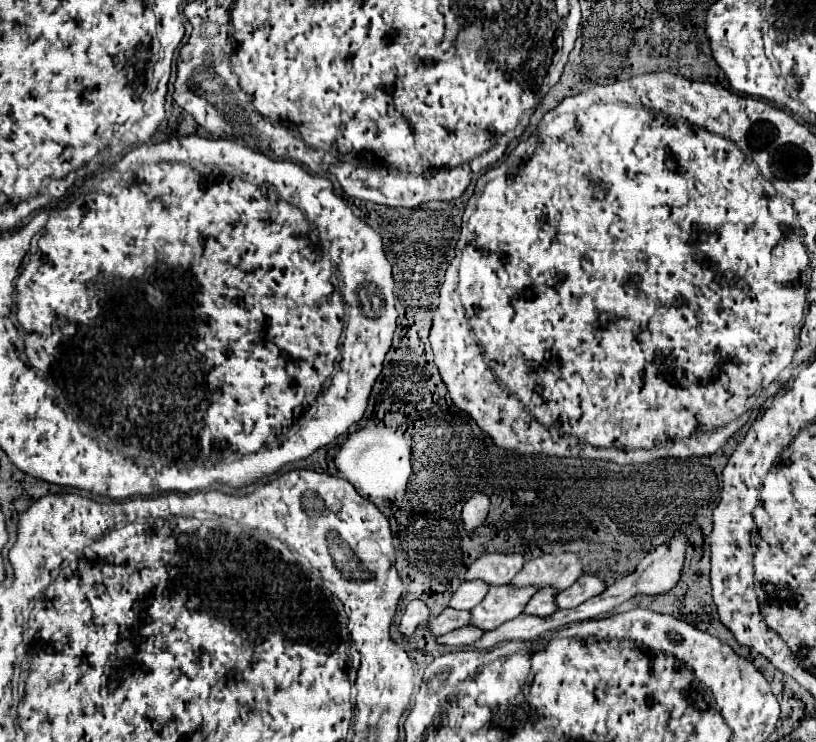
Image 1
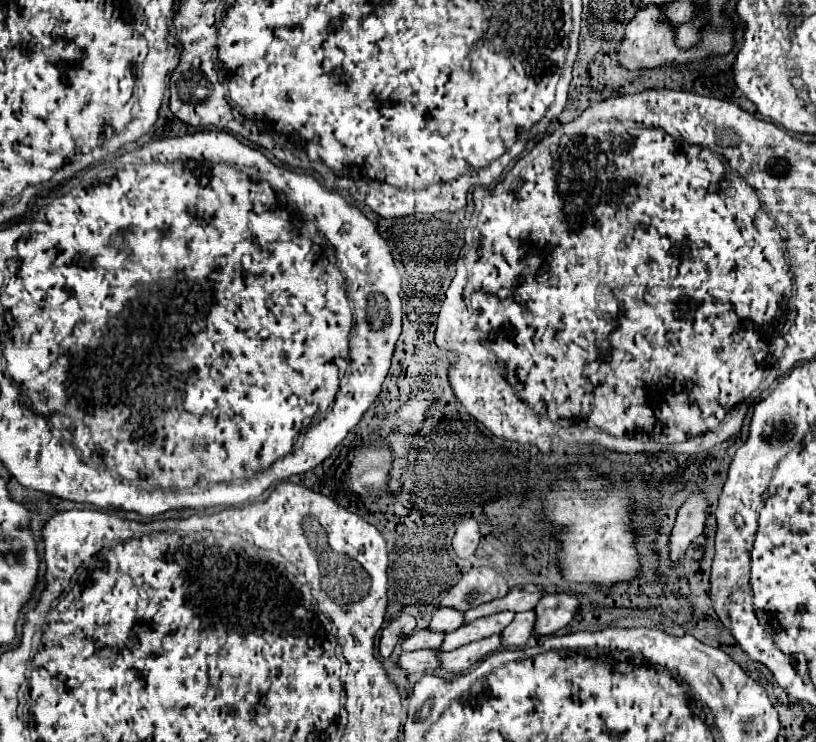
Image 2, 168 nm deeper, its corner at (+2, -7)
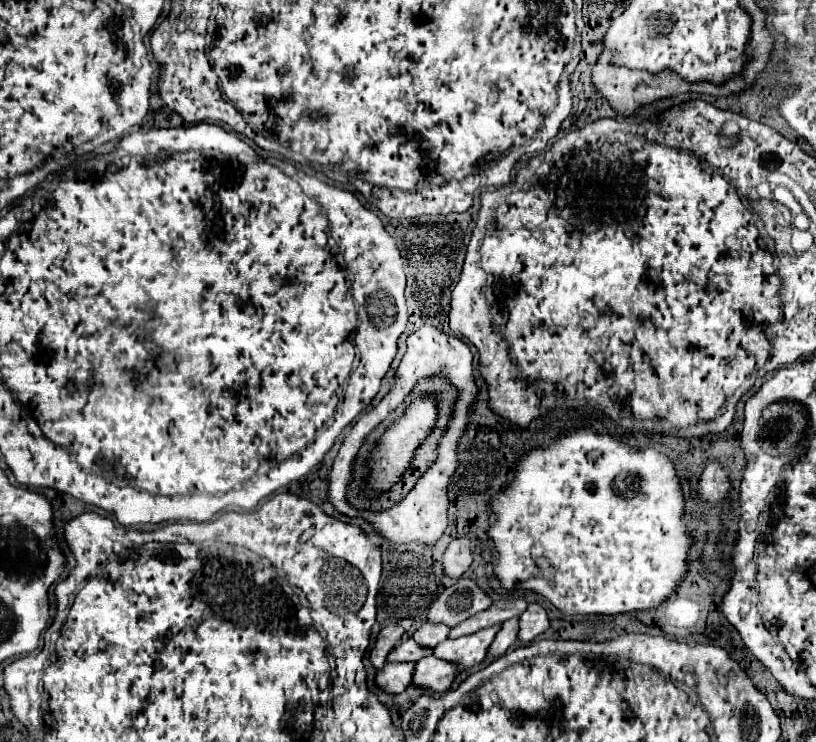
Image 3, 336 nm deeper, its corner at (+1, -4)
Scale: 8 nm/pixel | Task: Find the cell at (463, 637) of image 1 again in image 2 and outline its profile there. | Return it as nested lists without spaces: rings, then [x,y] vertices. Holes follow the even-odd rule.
[[[419,649],[413,653],[403,653],[399,657],[399,665],[407,673],[425,673],[425,671],[437,671],[441,663],[437,661],[441,649]]]

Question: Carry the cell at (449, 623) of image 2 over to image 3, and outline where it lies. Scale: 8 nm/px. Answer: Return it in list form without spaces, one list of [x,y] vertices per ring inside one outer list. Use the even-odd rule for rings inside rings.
[[[422,624],[414,634],[412,638],[416,640],[418,646],[422,648],[436,648],[440,642],[444,642],[448,638],[448,632],[450,628],[444,628],[444,624]]]

